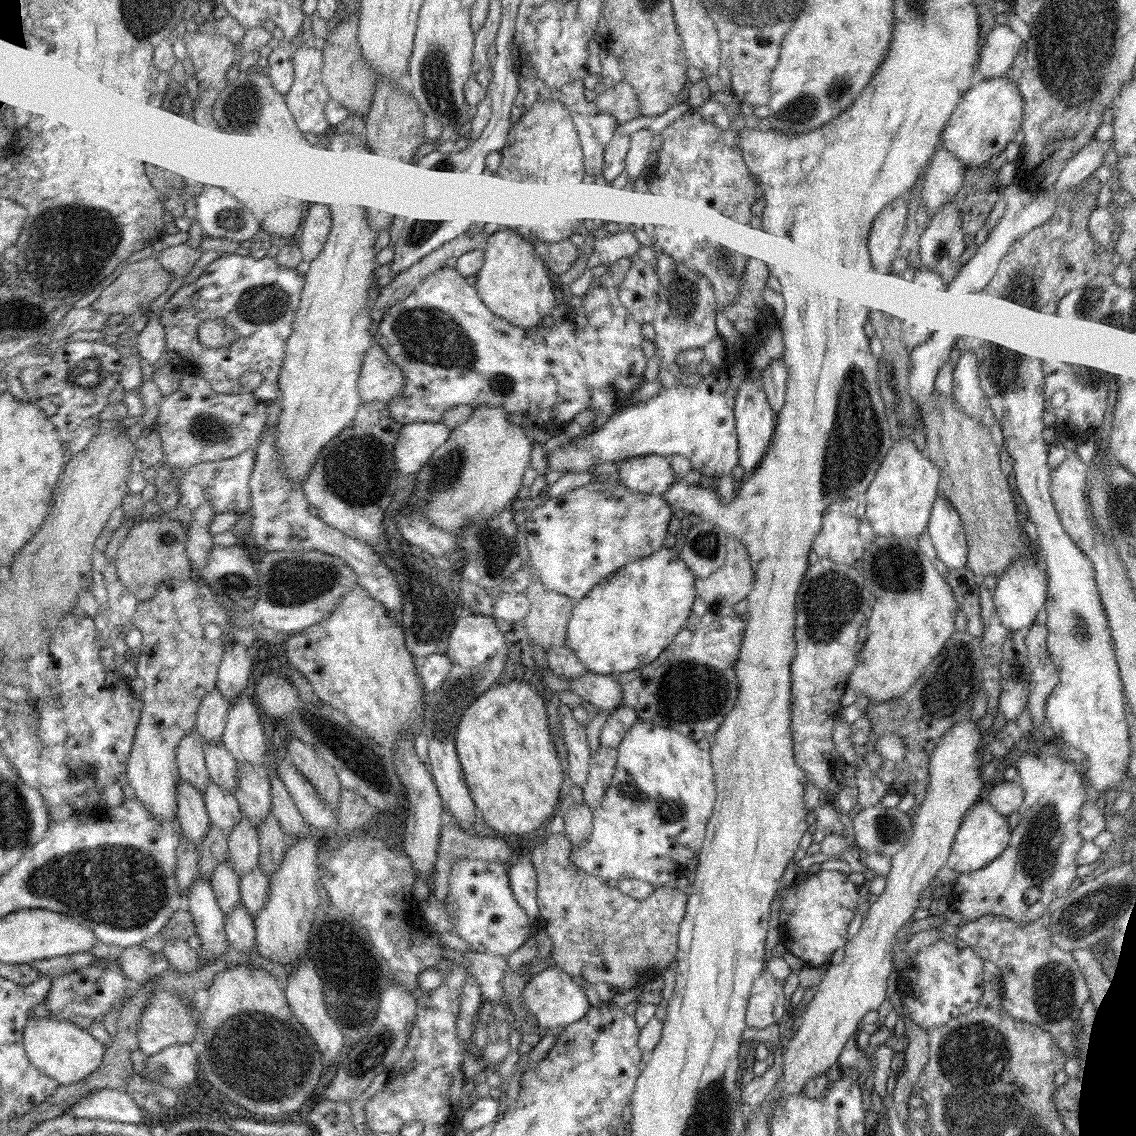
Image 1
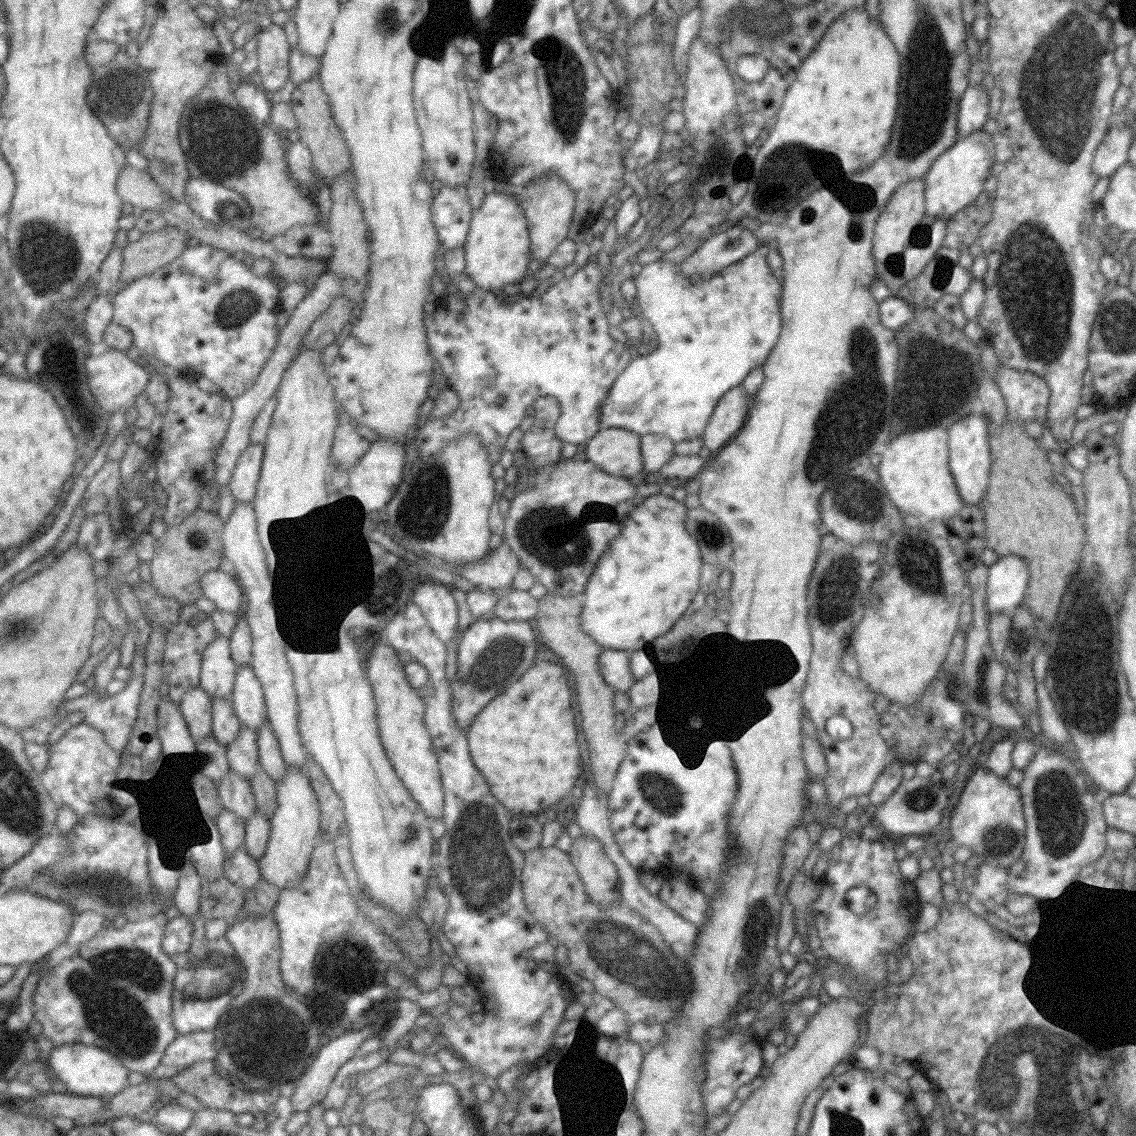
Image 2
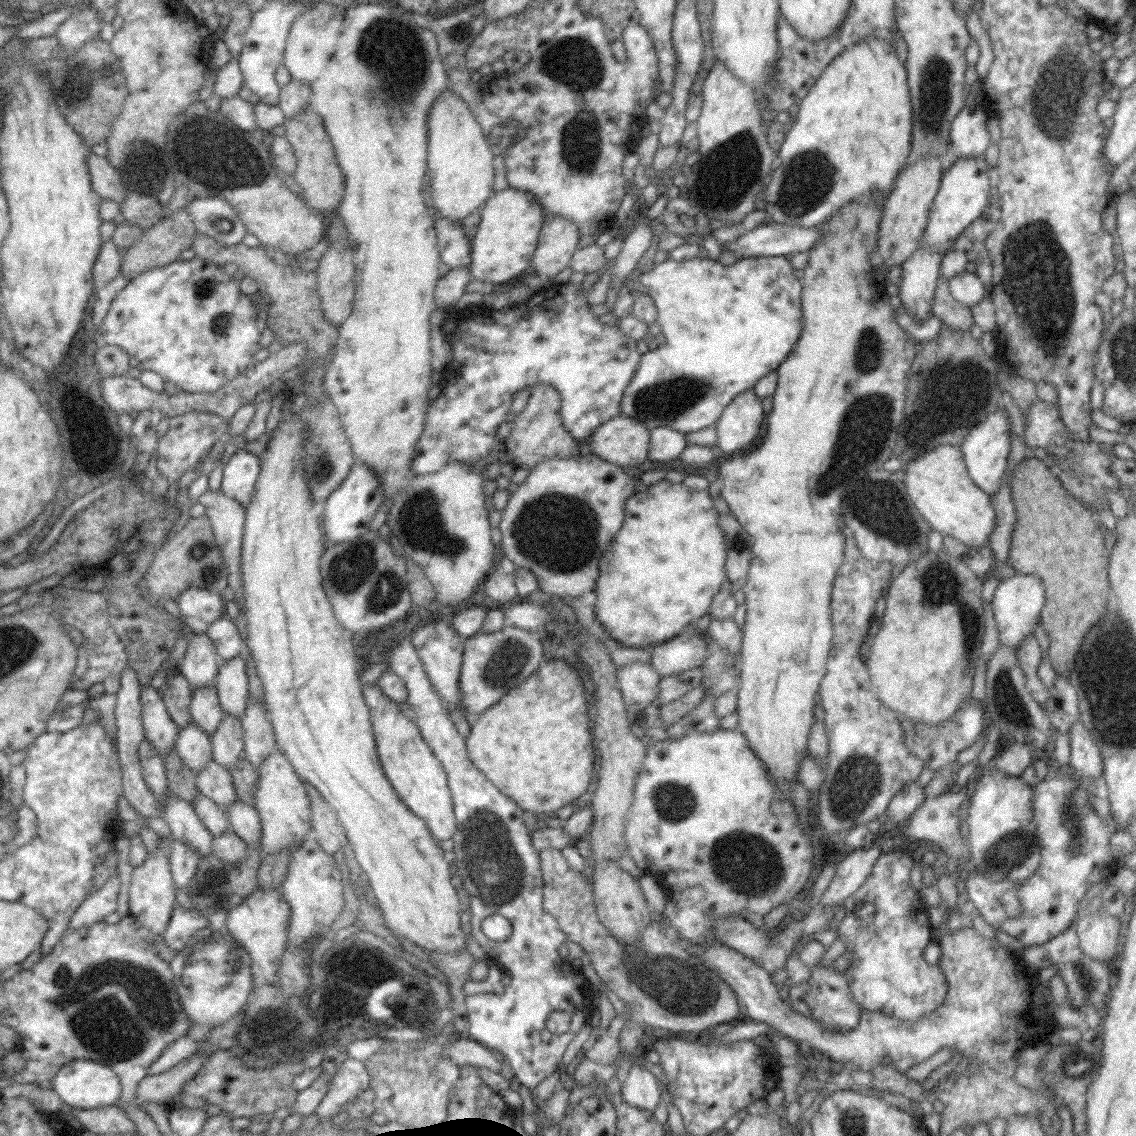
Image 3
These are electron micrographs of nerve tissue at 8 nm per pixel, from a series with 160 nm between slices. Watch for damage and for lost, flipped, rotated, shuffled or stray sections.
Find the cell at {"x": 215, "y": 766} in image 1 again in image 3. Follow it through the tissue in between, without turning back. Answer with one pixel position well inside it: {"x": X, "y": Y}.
{"x": 205, "y": 712}

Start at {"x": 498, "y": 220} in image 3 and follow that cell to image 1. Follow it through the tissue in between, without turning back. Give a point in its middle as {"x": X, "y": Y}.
{"x": 514, "y": 284}

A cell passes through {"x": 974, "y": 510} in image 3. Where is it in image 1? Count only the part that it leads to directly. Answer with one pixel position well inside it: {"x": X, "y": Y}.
{"x": 899, "y": 502}

